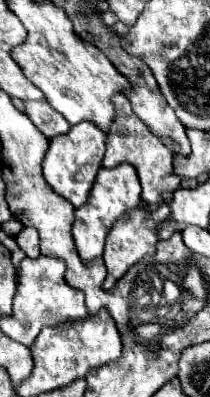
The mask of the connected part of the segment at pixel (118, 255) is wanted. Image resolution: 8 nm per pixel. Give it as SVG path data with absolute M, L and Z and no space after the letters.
M140 203L140 207L136 211L128 211L128 215L124 215L124 219L120 219L120 223L116 223L116 227L110 229L105 241L103 261L108 269L108 275L104 279L104 291L110 291L116 281L134 265L138 263L144 255L148 253L154 253L156 251L156 243L158 243L158 229L160 225L168 219L170 215L170 209L168 205L164 203L164 207L156 209L156 223L154 223L154 217L148 215L148 211L144 211L144 203Z

